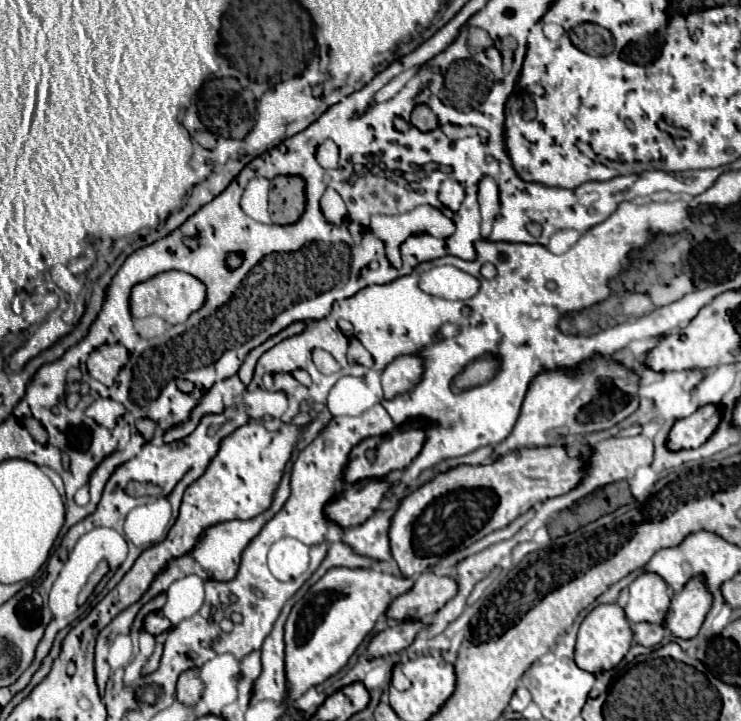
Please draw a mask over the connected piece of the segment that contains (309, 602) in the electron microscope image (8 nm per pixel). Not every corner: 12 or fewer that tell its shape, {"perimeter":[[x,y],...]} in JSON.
{"perimeter":[[332,568],[286,620],[288,698],[334,676],[412,578]]}

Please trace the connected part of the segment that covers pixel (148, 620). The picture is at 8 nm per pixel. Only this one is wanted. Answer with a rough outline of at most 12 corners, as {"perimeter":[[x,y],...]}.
{"perimeter":[[160,612],[144,618],[142,630],[154,636],[170,628]]}

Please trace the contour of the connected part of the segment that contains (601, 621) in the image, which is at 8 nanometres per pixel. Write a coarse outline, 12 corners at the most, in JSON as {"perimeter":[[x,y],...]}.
{"perimeter":[[598,604],[582,620],[576,664],[598,674],[632,642],[624,608]]}

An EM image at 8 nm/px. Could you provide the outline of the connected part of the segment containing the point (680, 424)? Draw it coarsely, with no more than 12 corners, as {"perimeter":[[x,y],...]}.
{"perimeter":[[706,404],[676,420],[666,448],[698,448],[720,424],[718,406]]}

